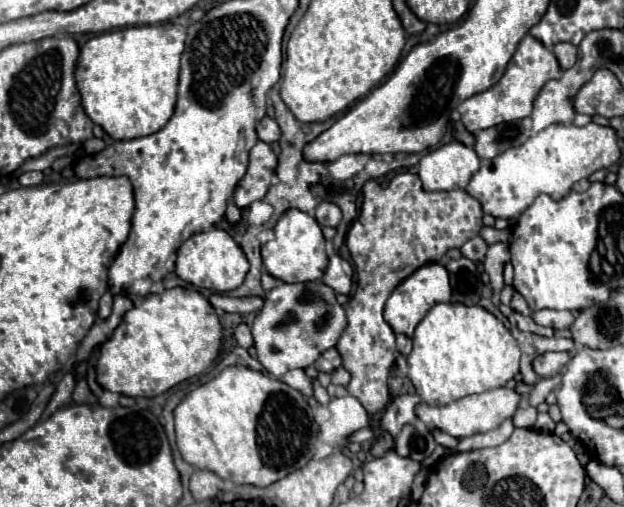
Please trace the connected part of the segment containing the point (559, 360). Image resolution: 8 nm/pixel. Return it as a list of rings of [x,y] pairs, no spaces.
[[[546,352],[532,360],[532,368],[540,378],[552,378],[564,370],[568,360],[570,360],[568,352]]]

